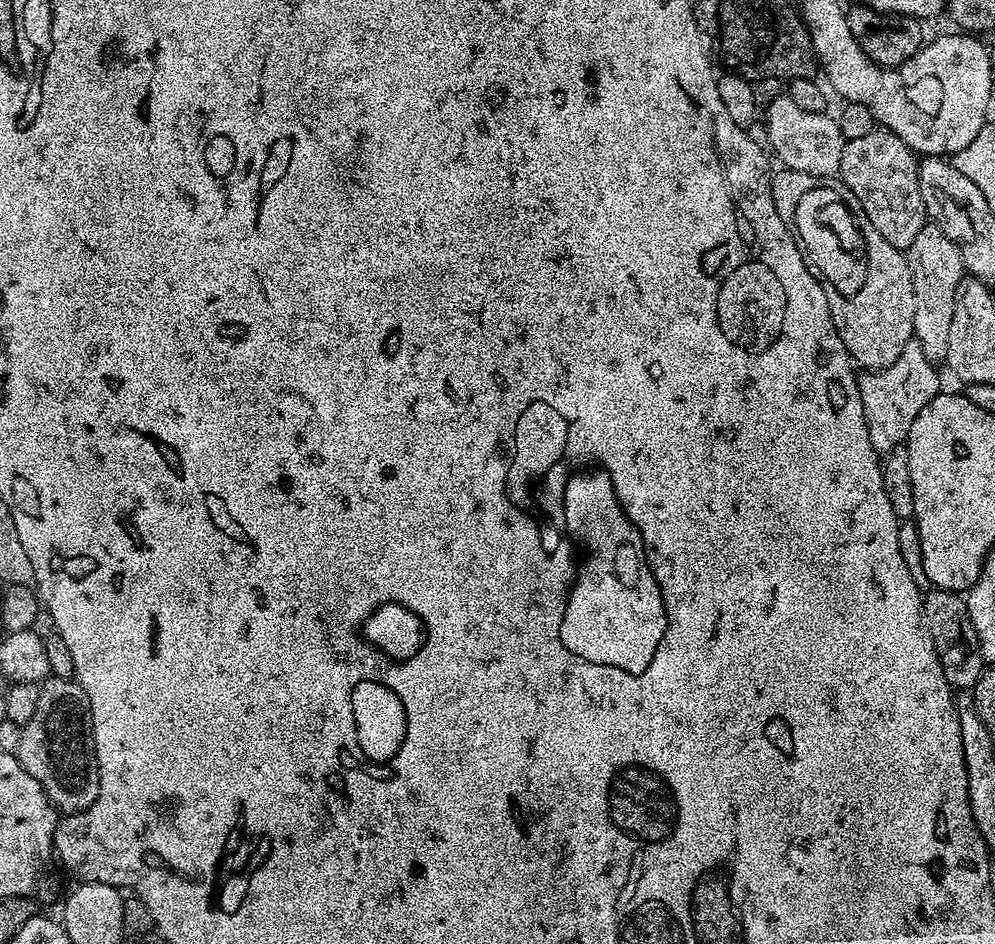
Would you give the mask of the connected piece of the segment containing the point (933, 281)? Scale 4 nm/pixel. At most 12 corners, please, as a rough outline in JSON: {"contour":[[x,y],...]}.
{"contour":[[925,223],[906,255],[912,334],[932,365],[946,361],[962,254]]}

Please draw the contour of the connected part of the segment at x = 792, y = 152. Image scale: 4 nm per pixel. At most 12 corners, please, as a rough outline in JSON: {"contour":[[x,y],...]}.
{"contour":[[786,94],[768,104],[783,167],[836,176],[846,141],[828,112]]}

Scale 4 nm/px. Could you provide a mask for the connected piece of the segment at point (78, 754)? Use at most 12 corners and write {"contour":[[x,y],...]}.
{"contour":[[49,675],[14,755],[61,813],[100,771],[86,690]]}

